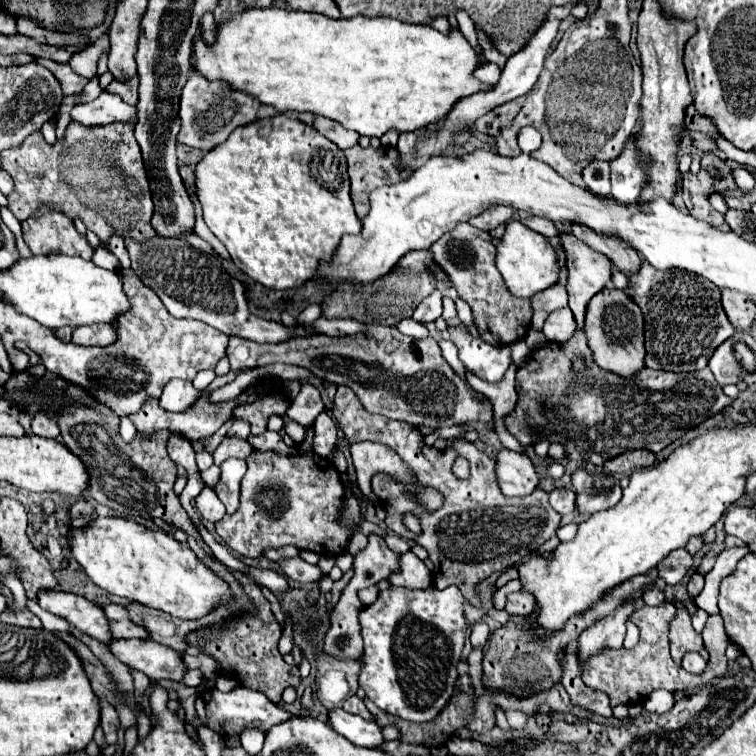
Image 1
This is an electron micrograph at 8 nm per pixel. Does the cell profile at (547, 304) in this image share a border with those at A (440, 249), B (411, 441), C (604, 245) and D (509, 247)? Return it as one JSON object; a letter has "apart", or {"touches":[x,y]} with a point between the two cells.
{"A":{"touches":[532,311]},"B":"apart","C":"apart","D":{"touches":[544,289]}}

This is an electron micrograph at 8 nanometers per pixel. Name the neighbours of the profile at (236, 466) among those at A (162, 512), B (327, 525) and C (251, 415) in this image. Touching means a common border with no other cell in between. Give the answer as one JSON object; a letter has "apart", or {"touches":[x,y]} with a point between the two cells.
{"A":"apart","B":{"touches":[240,489]},"C":"apart"}

